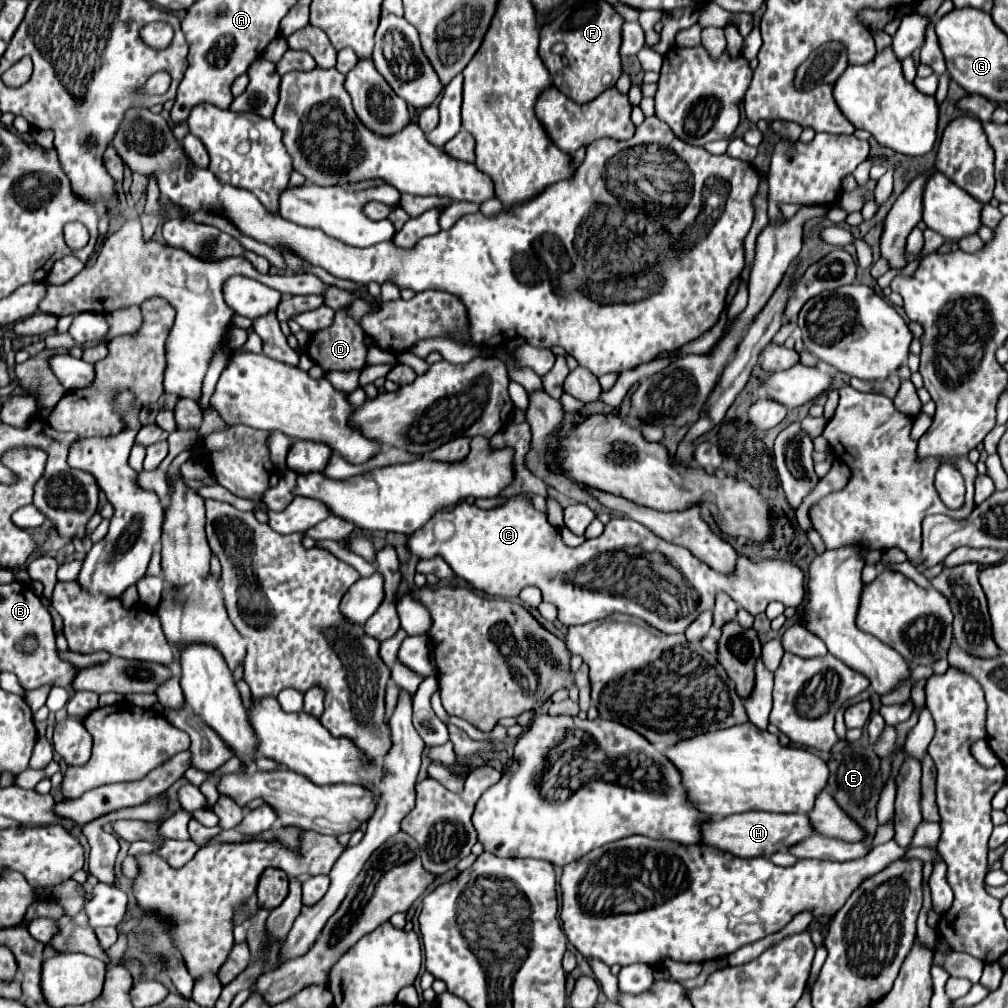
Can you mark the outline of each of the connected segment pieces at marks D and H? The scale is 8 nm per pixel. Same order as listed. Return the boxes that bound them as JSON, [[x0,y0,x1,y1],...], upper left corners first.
[[307,300,369,370],[703,812,815,858]]

